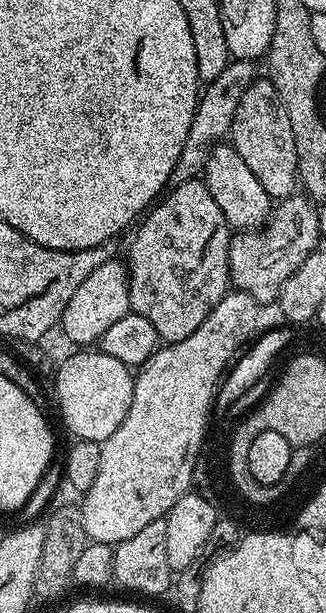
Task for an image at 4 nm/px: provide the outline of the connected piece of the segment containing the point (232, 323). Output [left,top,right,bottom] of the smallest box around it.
[79,290,261,545]

